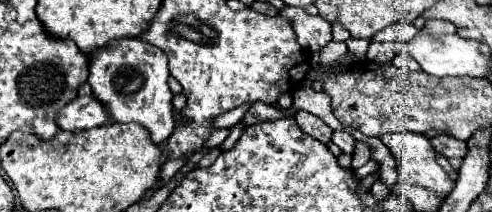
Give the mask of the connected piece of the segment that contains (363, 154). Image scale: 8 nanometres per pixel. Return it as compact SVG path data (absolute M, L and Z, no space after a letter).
M356 141L356 145L354 145L354 153L352 153L352 167L354 167L354 169L362 167L370 157L372 157L370 145L368 145L366 141Z

